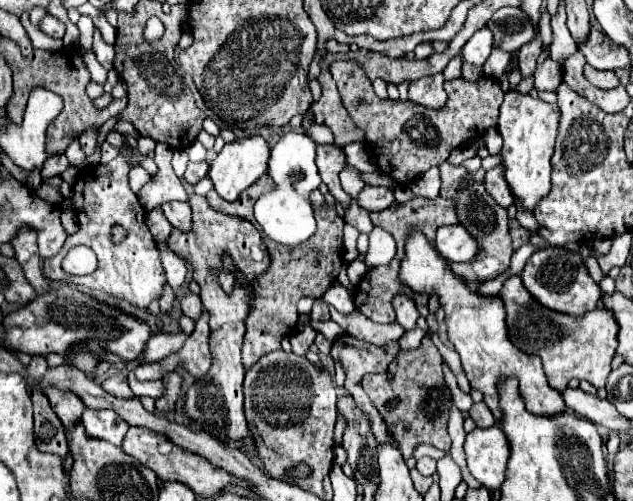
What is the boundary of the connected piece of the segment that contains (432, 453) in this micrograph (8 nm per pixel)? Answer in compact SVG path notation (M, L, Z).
M420 444L415 448L413 457L416 460L418 460L418 459L422 458L422 456L430 456L431 458L433 458L435 460L439 460L440 458L443 457L443 455L445 455L445 453L443 453L443 451L438 450L437 448L435 448L432 445Z

